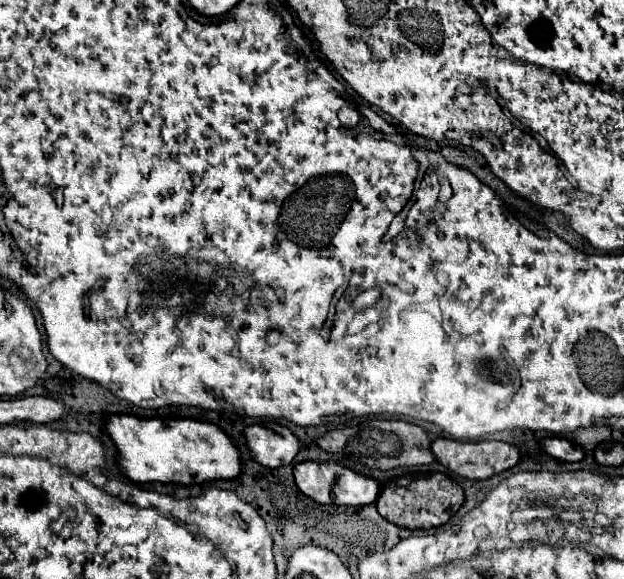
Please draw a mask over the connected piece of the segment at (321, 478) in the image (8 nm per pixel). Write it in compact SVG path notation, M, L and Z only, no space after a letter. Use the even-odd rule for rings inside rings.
M301 462L295 466L295 484L297 488L313 498L319 504L345 504L345 506L365 506L365 504L375 504L377 496L381 494L381 484L371 478L363 476L343 464L337 462Z

